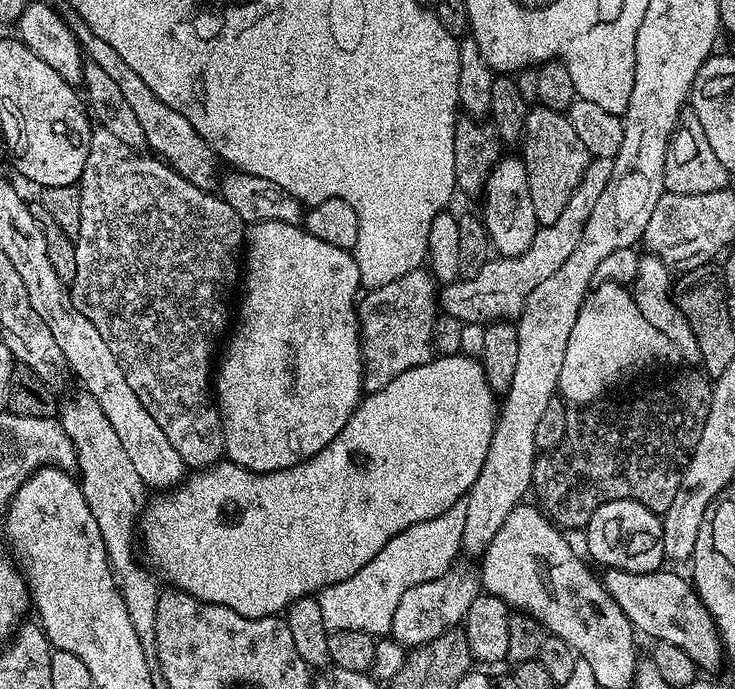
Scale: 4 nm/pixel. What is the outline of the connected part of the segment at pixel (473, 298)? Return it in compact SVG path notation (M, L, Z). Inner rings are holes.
M591 157L582 182L578 182L578 190L574 190L574 194L570 194L570 202L566 202L566 210L562 210L562 215L552 224L537 227L530 250L517 256L497 255L489 258L478 274L453 280L439 289L438 304L443 315L458 318L466 326L494 324L497 320L515 321L526 306L526 298L530 298L532 291L544 279L550 278L550 274L554 274L554 270L558 270L558 266L570 258L574 246L578 246L578 238L582 238L582 230L602 190L606 190L606 182L610 182L612 171L612 158Z

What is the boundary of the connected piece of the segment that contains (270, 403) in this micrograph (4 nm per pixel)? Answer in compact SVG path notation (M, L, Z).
M258 222L246 228L246 255L242 260L242 284L244 280L244 301L240 304L240 321L236 324L237 336L228 344L218 360L214 372L214 399L220 409L220 421L224 427L224 456L229 461L252 472L273 472L294 466L308 460L318 450L326 447L346 426L346 422L360 405L364 392L364 354L360 339L360 318L358 315L358 293L361 291L360 271L355 255L347 248L330 246L322 238L314 238L300 224L286 222Z

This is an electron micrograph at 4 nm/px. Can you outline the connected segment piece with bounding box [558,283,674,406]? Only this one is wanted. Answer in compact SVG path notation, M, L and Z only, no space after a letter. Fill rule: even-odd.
M597 283L584 297L578 318L574 318L574 330L570 330L570 342L566 342L566 354L562 358L560 377L564 381L560 383L559 395L569 405L576 404L572 406L591 405L631 368L644 368L655 360L666 359L673 352L670 338L666 338L662 330L654 330L654 326L642 318L642 310L638 310L627 287ZM580 356L588 358L588 368L581 368L574 361Z

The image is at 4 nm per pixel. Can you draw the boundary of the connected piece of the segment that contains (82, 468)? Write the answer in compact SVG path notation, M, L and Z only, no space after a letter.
M79 395L65 404L63 401L58 419L76 447L78 483L90 506L90 514L94 514L94 522L98 522L98 530L102 530L102 542L106 546L108 562L119 583L120 593L126 602L126 614L130 614L130 623L134 626L134 634L138 634L142 650L152 658L156 655L154 618L162 588L161 585L156 585L155 575L147 576L140 569L140 564L136 561L138 548L137 545L136 548L132 545L138 540L138 521L146 503L146 486L142 478L138 478L138 470L134 470L126 450L122 450L122 442L118 442L114 426L110 426L106 414L102 414L102 406L98 406L93 396Z

